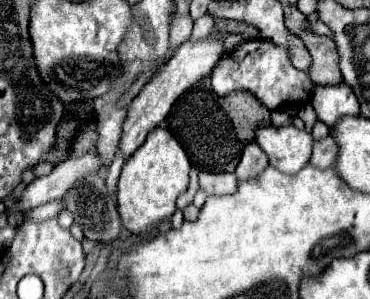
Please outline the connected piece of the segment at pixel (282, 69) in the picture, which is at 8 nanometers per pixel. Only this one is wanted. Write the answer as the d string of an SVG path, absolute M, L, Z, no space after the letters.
M246 40L232 54L220 60L220 64L212 72L212 90L218 96L226 96L234 90L252 92L268 110L278 110L282 106L300 108L308 102L312 80L308 72L296 70L290 62L288 50L270 40Z

